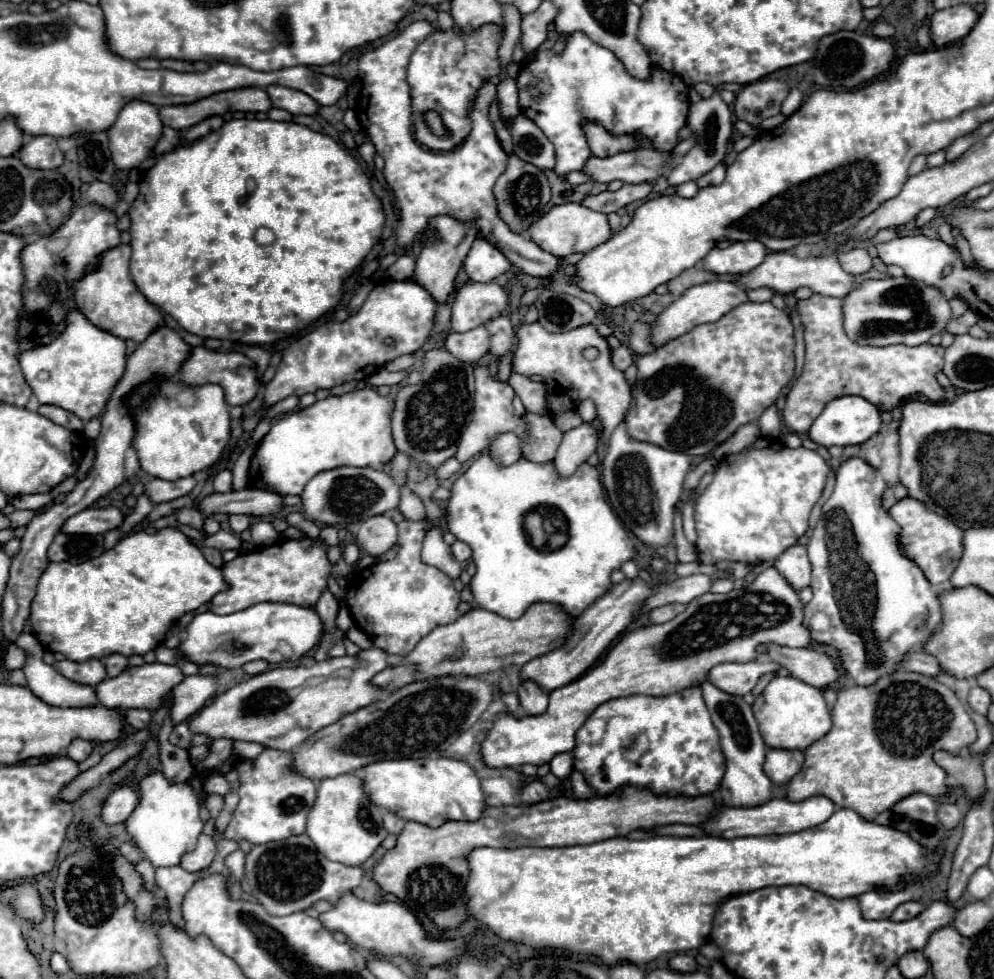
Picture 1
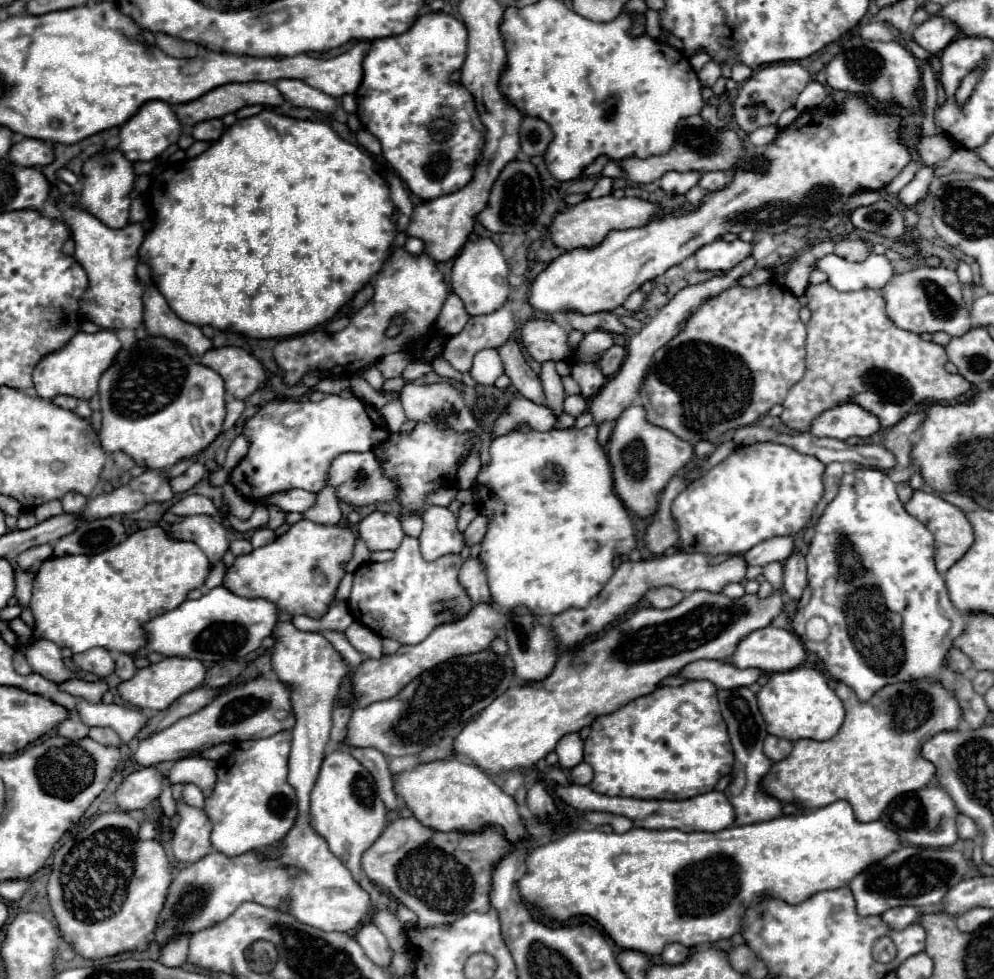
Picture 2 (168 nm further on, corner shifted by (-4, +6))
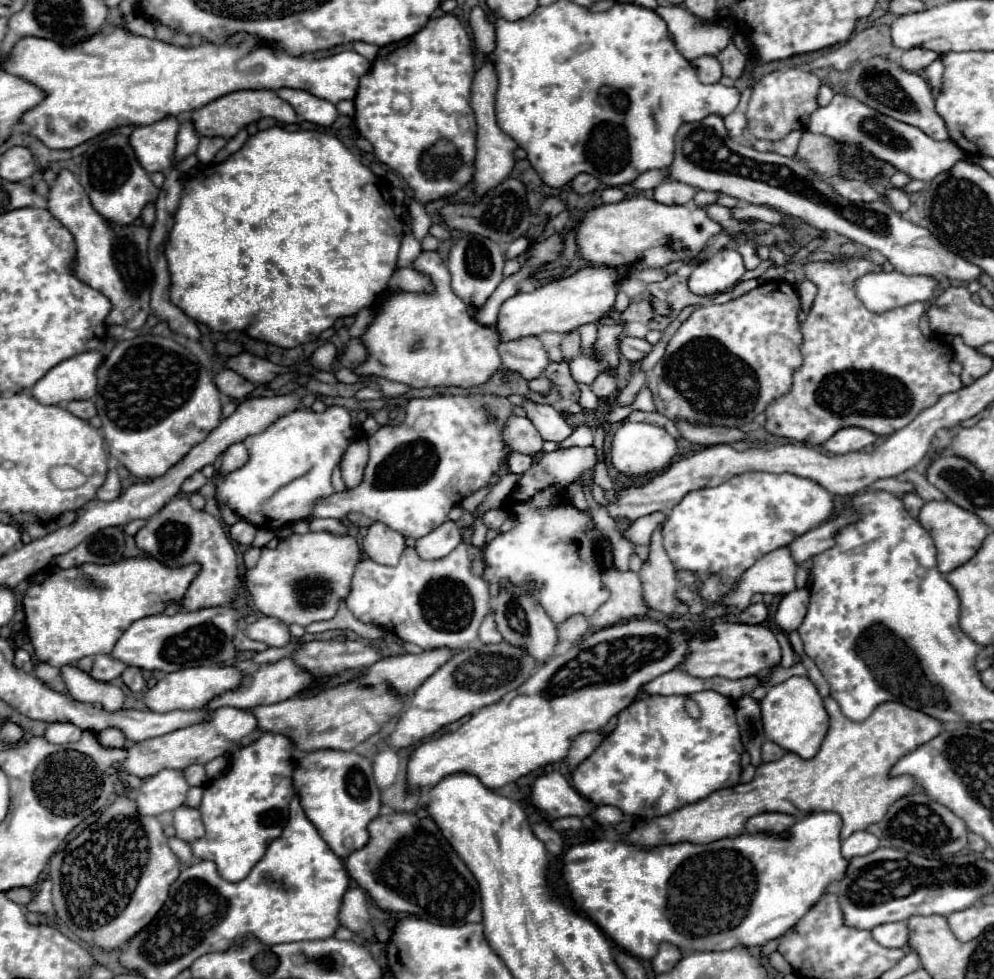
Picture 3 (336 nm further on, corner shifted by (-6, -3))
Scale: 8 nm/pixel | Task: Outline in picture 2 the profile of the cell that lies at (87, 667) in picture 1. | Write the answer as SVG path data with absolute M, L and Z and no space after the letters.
M104 647L88 649L88 651L80 653L80 655L74 655L72 659L80 669L84 669L88 673L96 673L98 677L106 677L106 675L110 675L114 671L114 657Z

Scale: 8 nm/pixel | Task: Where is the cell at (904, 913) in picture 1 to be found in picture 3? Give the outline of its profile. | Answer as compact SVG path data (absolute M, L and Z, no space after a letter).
M906 922L882 924L872 930L872 936L880 946L904 948L908 944L908 926L906 926Z

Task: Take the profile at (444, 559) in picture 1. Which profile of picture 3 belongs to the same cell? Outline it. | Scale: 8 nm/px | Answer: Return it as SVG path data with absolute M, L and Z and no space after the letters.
M448 520L430 534L416 540L416 552L424 560L438 560L448 556L462 542L462 530L456 522Z

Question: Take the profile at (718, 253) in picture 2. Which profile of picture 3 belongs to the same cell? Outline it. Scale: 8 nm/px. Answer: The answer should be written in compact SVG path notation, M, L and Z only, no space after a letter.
M720 250L694 266L688 288L694 294L726 292L740 282L744 272L746 268L742 264L742 256L736 250Z

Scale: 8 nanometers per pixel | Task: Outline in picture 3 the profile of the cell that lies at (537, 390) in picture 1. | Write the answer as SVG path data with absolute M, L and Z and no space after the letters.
M422 252L414 268L428 274L436 286L434 294L386 294L386 302L376 306L374 322L362 334L362 342L370 354L370 358L356 368L356 374L366 376L380 376L392 382L410 384L412 388L434 388L434 386L482 386L486 384L500 368L502 358L498 358L496 350L496 334L488 326L480 326L474 318L468 316L468 306L452 292L450 276L446 264L440 260L438 252Z

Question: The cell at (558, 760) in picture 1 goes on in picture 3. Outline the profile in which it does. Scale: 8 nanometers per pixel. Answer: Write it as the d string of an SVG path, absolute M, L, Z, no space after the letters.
M586 732L586 734L580 734L578 738L574 738L572 746L570 746L570 752L566 756L566 762L570 768L576 768L582 760L586 760L594 748L600 744L604 736L600 732Z

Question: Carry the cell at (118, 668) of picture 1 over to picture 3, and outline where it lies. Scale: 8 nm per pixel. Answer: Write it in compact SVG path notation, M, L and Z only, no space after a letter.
M128 666L128 668L122 672L122 682L124 682L132 692L142 692L142 690L146 688L146 680L144 680L142 670L132 668L132 666Z

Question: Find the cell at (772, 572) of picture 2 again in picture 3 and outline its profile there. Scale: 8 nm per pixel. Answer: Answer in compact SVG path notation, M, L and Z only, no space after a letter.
M666 620L670 628L688 628L688 630L698 630L704 626L710 626L714 630L714 636L704 636L704 634L694 634L690 640L690 658L682 666L688 674L698 676L698 678L746 678L752 674L760 674L764 670L772 670L774 666L780 666L782 650L780 644L774 636L774 632L766 624L730 624L730 622L700 622L694 624L690 620Z

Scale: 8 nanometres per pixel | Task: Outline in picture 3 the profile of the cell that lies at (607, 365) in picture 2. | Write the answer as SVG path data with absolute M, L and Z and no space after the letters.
M604 370L598 374L598 378L592 382L590 388L598 398L608 398L616 392L616 378L610 370Z

